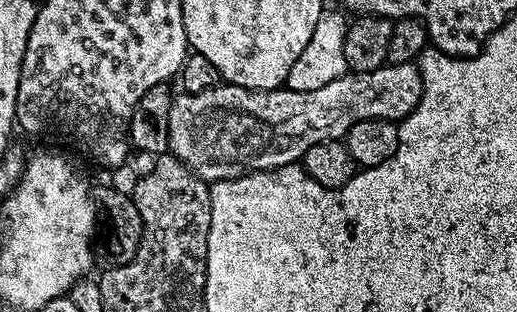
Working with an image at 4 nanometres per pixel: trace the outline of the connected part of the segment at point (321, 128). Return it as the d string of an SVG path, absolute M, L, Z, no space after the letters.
M413 61L399 65L381 65L376 71L351 73L324 83L315 89L245 89L239 85L219 83L208 91L179 92L168 111L169 152L180 158L201 181L213 183L240 177L247 171L279 169L301 162L302 156L316 143L345 138L356 123L368 119L401 122L420 103L422 76Z

